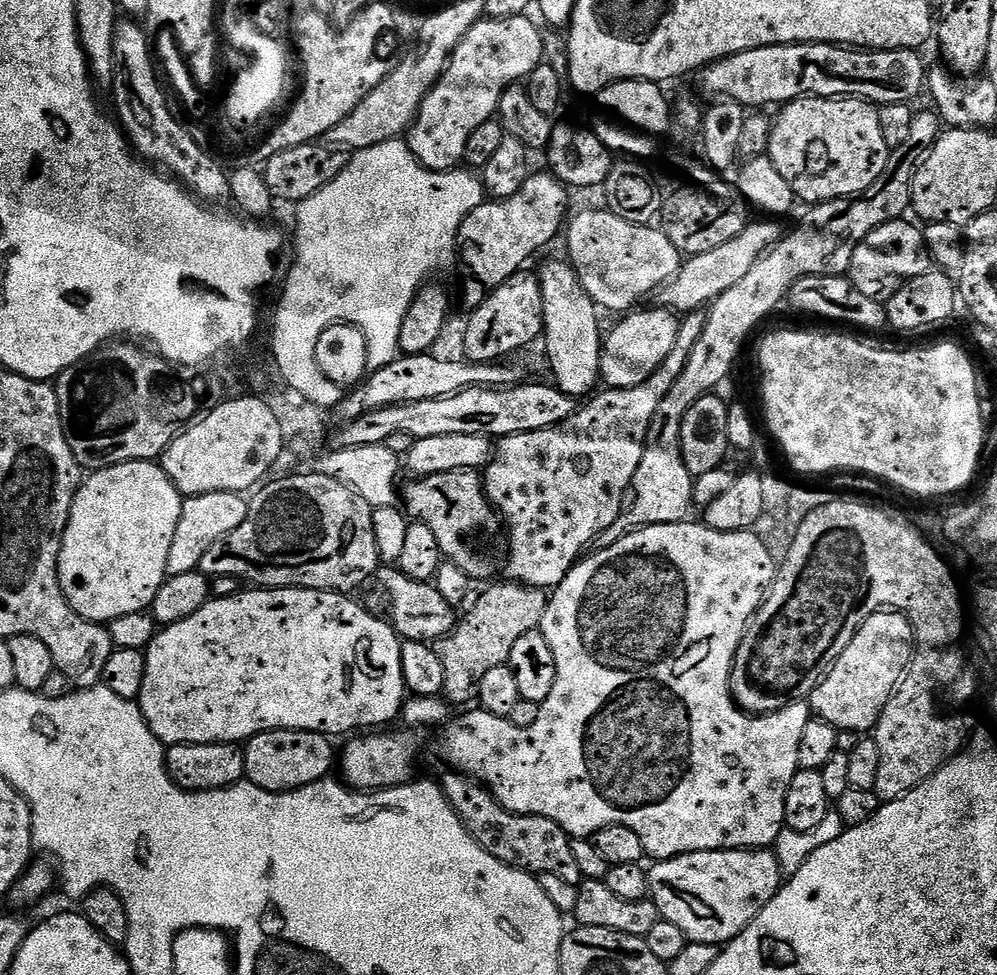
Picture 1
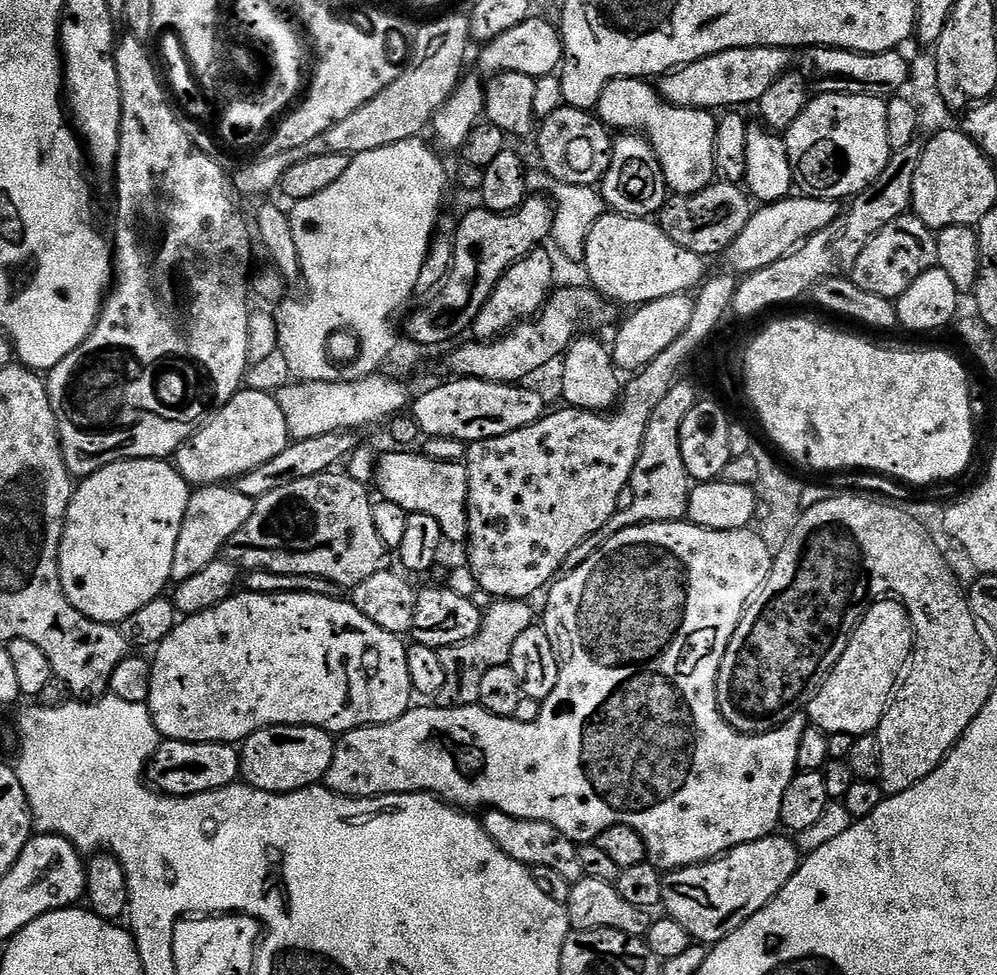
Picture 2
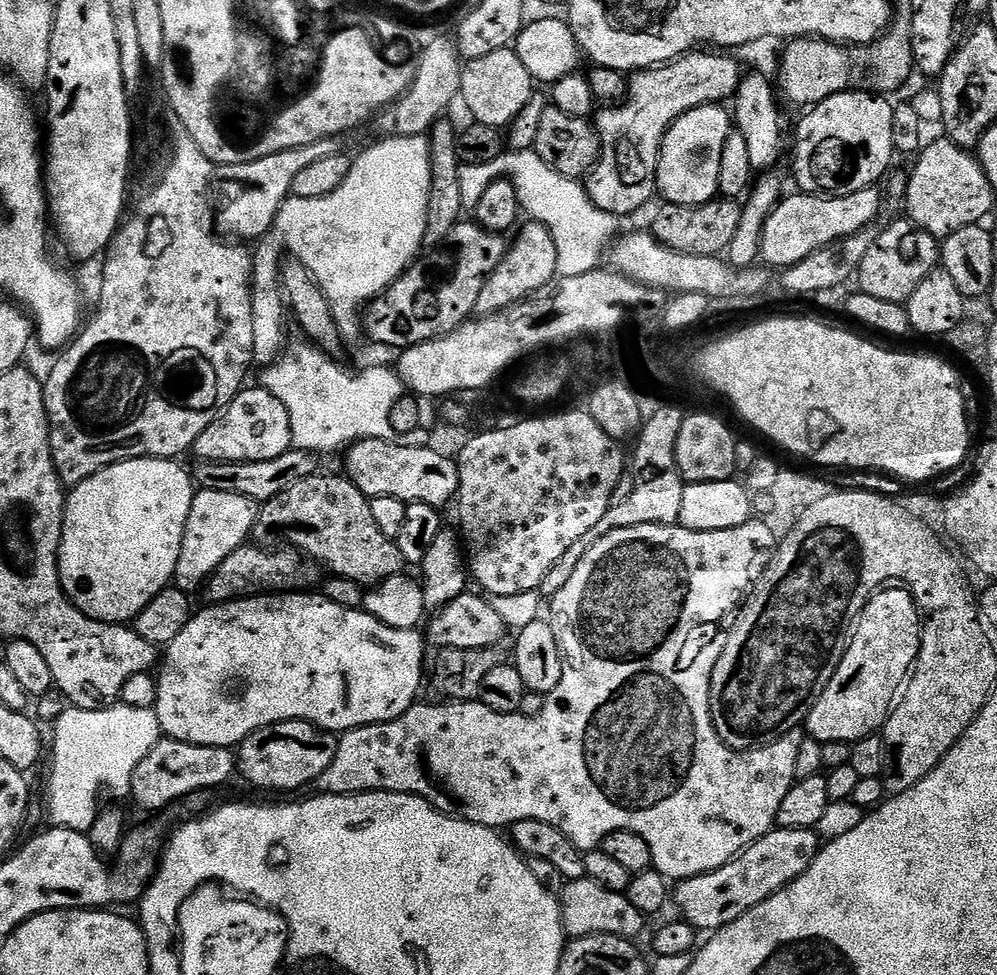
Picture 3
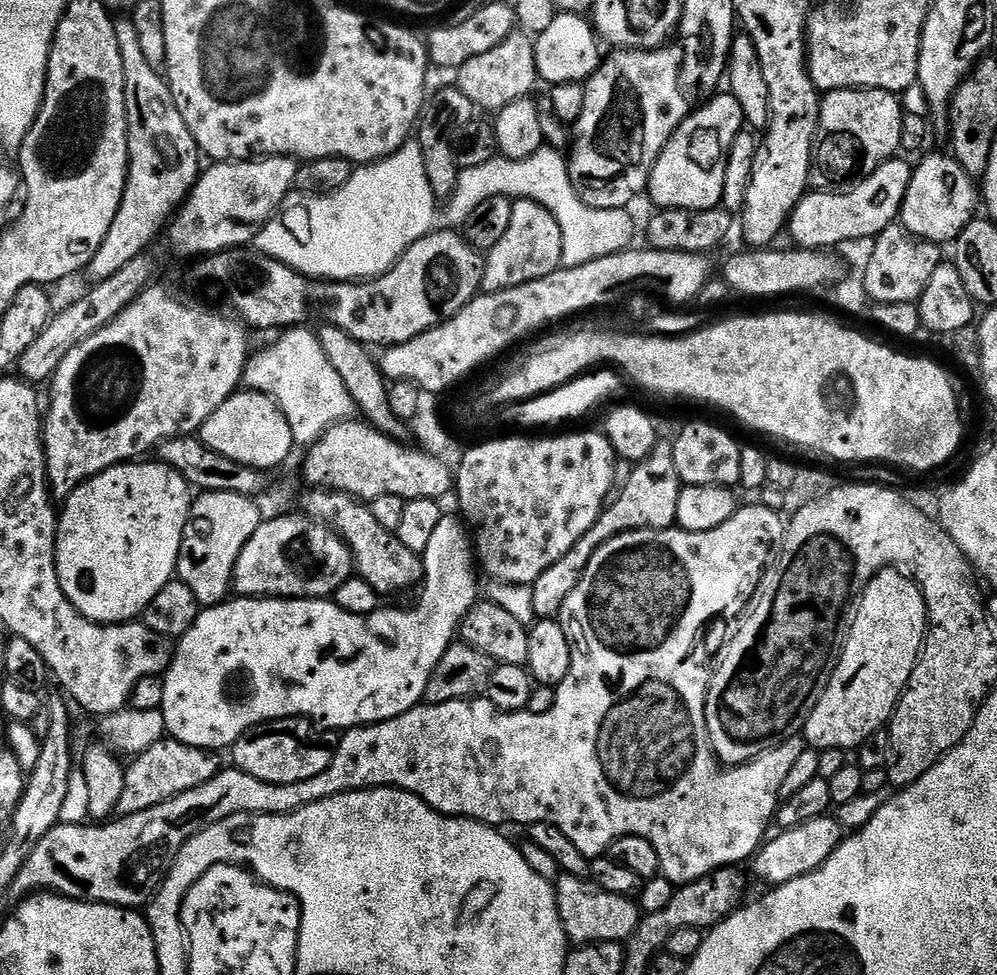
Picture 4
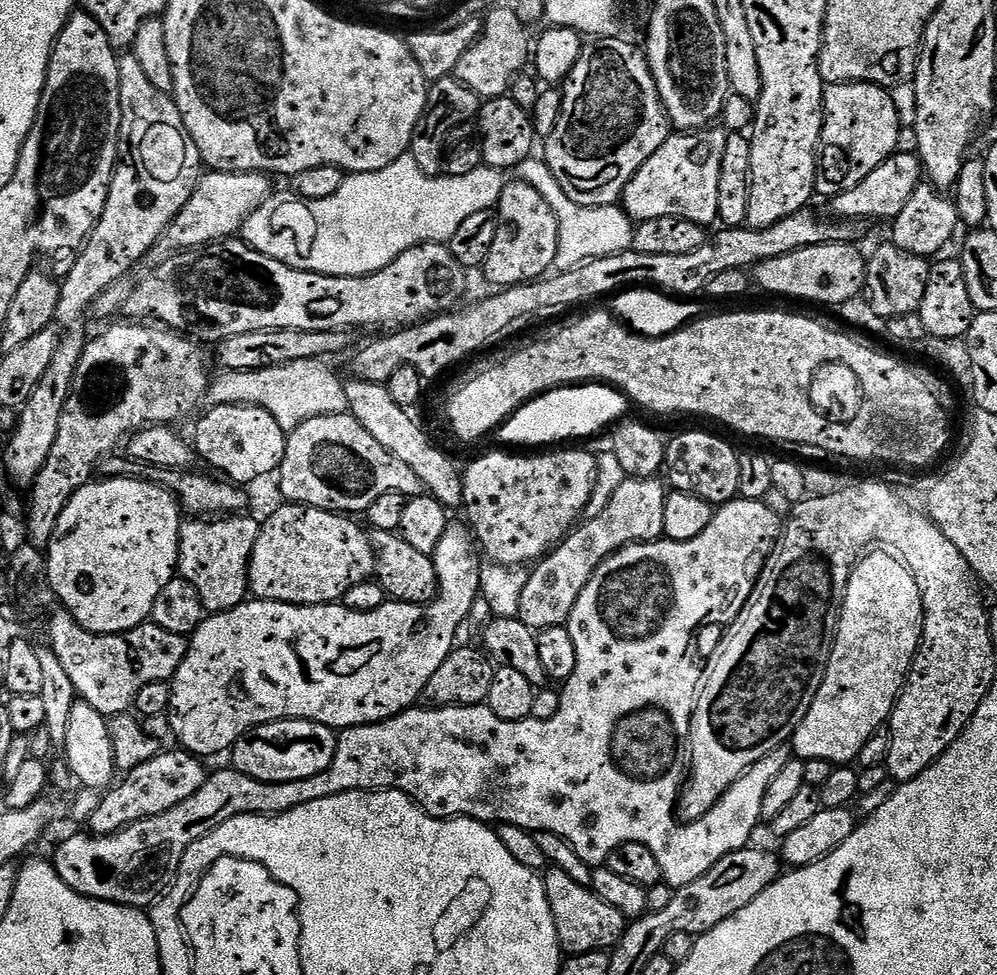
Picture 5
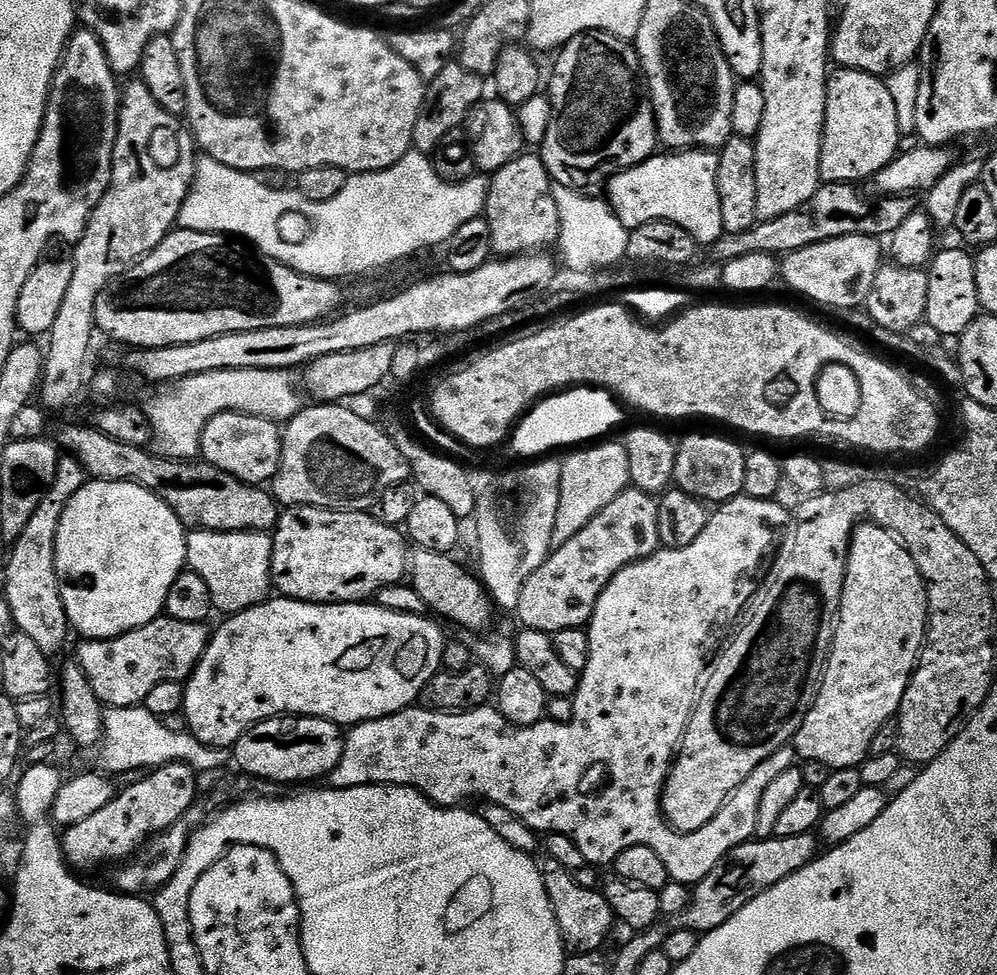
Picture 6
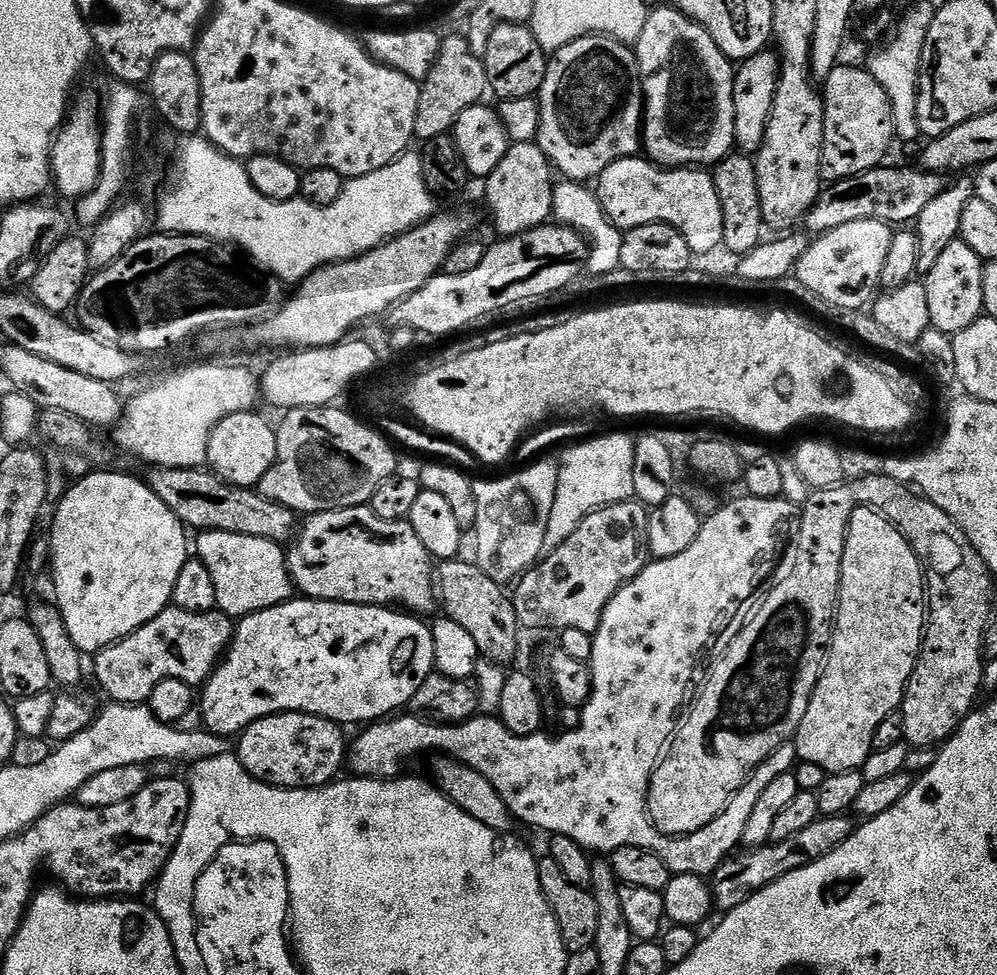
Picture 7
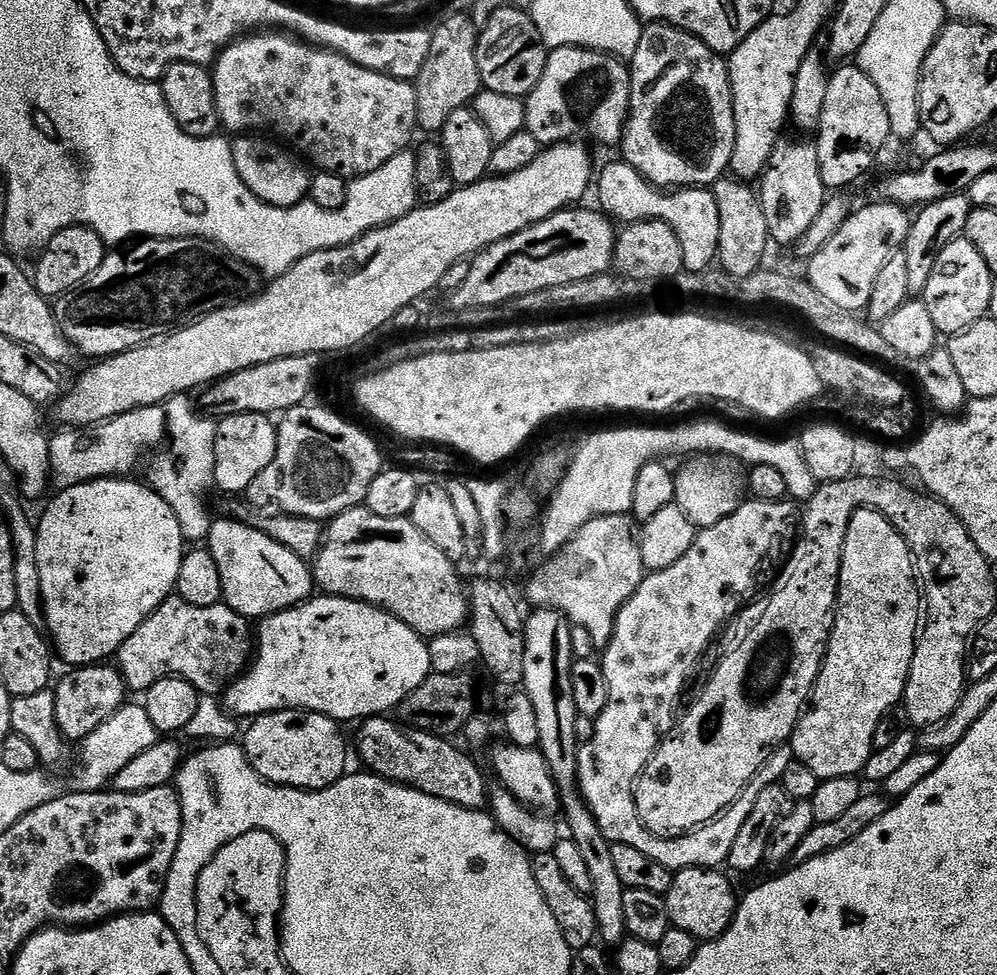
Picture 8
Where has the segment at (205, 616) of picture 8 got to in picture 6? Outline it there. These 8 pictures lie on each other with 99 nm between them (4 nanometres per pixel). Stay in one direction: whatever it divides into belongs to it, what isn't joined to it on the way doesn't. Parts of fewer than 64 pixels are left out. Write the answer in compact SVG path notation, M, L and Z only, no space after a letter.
M161 614L154 622L112 640L84 640L74 660L90 680L90 686L94 686L101 704L108 708L132 708L143 705L146 694L158 682L187 681L208 645L208 627L207 623L178 622Z

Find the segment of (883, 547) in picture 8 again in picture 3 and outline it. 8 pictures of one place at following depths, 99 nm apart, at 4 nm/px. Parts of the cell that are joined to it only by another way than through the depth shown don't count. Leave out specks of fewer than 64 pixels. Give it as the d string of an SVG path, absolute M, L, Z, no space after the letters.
M884 586L873 592L868 605L860 615L850 633L848 647L844 649L840 665L834 670L826 690L814 702L806 721L806 732L811 739L826 742L846 742L852 744L883 729L889 712L892 711L902 689L909 679L910 669L915 665L920 653L920 610L911 592L903 586Z

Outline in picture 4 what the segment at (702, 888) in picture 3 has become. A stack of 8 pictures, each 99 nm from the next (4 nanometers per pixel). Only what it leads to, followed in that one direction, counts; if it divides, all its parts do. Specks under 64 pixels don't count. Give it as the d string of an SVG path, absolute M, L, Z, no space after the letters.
M832 814L810 818L810 822L802 822L802 826L786 828L775 834L776 837L773 835L765 839L750 864L753 874L758 879L765 880L768 886L794 882L794 878L802 878L818 870L818 866L822 866L822 862L826 862L826 858L834 854L834 850L846 836L845 829L841 828Z

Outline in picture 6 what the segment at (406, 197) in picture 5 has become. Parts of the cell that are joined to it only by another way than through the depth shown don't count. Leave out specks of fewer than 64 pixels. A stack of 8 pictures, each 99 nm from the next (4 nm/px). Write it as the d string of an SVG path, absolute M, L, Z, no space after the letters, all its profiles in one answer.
M413 150L386 170L353 175L346 186L342 186L342 194L330 198L330 202L310 202L298 191L283 192L260 180L263 179L259 175L239 172L230 166L222 166L222 162L214 158L201 155L196 161L192 188L180 211L179 227L239 238L255 251L263 252L296 272L317 276L320 280L339 281L340 276L360 276L375 268L396 264L403 256L412 256L423 248L447 245L463 223L482 216L488 197L489 177L477 174L461 184L451 184L438 178L431 159L425 153Z

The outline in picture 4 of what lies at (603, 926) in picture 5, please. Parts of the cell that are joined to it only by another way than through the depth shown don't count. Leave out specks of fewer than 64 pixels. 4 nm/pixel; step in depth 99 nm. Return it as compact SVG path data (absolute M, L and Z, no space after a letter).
M559 875L554 881L556 905L565 934L573 945L619 944L623 945L638 930L642 919L639 903L633 897L610 894L602 886L593 884L582 876Z

